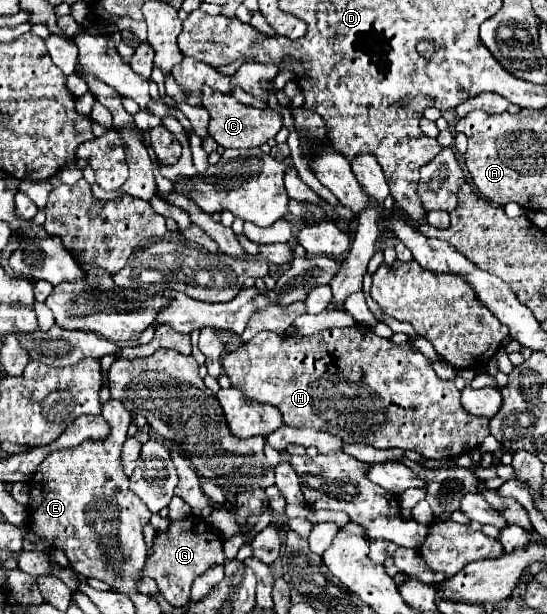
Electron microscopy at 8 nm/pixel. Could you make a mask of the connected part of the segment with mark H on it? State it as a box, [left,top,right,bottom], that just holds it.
[222,325,490,459]

